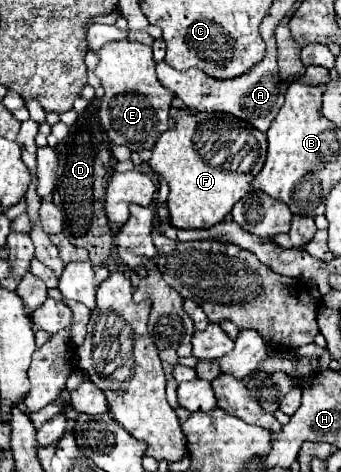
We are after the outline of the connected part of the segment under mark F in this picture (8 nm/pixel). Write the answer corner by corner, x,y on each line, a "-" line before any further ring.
173,108
175,128
163,132
155,146
151,148
149,168
169,184
169,200
167,208
171,214
171,224
175,228
211,228
219,224
233,208
237,200
251,192
251,180
259,174
267,154
265,132
251,128
251,124
243,124
243,120
231,114
219,112
199,112
189,114
183,108

